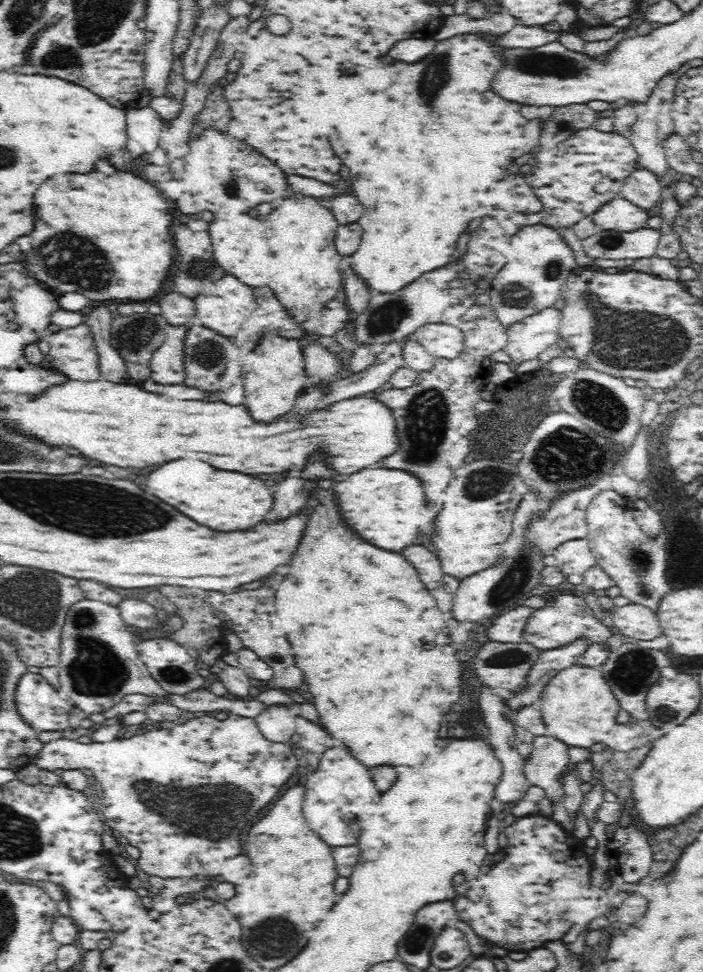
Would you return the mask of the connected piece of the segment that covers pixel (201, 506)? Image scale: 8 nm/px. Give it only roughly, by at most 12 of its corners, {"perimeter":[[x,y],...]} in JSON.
{"perimeter":[[170,460],[146,476],[192,520],[250,528],[272,506],[260,478]]}

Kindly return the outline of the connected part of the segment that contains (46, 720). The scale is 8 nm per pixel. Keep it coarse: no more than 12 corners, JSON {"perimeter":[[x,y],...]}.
{"perimeter":[[37,671],[18,676],[16,713],[31,729],[69,726],[73,706]]}

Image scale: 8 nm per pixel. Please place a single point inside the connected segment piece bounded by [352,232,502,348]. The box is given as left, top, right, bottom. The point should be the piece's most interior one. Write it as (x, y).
(444, 295)

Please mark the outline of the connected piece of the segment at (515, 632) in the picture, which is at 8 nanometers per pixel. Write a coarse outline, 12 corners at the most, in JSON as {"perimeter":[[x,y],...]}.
{"perimeter":[[531,609],[497,614],[483,635],[494,642],[524,643]]}

